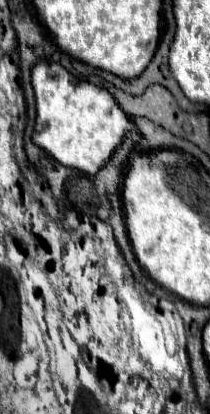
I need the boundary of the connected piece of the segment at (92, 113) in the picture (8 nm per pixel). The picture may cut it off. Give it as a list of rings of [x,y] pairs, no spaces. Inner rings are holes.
[[[38,62],[32,68],[32,88],[36,98],[36,126],[32,140],[68,168],[96,174],[106,164],[106,158],[112,156],[122,136],[128,130],[136,130],[108,90],[90,82],[76,82],[60,64]]]

